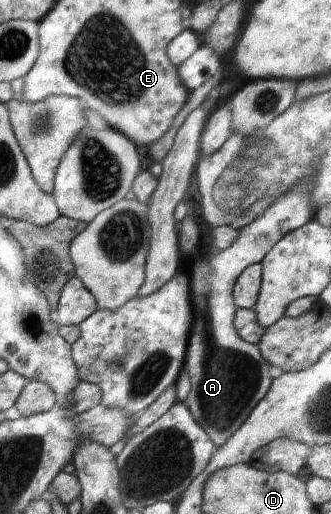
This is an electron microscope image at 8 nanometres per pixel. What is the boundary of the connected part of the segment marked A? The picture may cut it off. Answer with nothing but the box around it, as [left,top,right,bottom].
[185,176,314,446]

